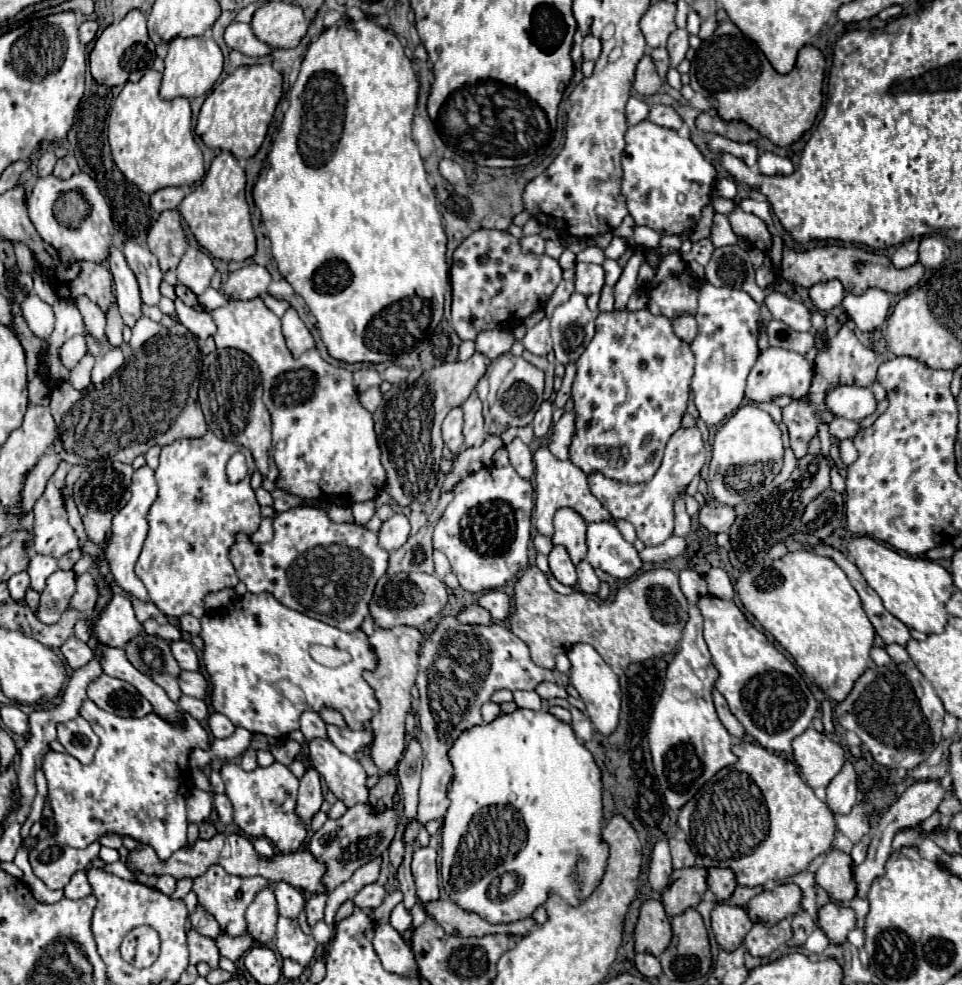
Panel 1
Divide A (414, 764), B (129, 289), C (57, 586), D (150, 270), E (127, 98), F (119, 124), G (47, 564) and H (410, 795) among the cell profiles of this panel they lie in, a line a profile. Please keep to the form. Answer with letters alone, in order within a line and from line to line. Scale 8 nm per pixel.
A H
B
C
D
E F
G

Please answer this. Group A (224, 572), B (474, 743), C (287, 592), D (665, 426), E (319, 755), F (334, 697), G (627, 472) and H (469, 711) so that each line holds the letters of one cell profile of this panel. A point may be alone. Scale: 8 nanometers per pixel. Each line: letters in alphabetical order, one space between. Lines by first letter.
A
B
C
D G
E
F
H

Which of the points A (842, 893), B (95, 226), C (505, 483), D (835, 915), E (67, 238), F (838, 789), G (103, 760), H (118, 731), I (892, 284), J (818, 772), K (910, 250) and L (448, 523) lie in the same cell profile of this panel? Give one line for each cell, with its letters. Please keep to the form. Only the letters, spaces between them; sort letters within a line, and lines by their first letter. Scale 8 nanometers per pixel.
A
B E
C L
D
F
G H
I
J
K

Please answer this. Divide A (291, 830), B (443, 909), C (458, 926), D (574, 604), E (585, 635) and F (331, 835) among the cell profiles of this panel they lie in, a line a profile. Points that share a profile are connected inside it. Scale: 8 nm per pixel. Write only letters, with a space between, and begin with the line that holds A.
A
B C
D E
F

